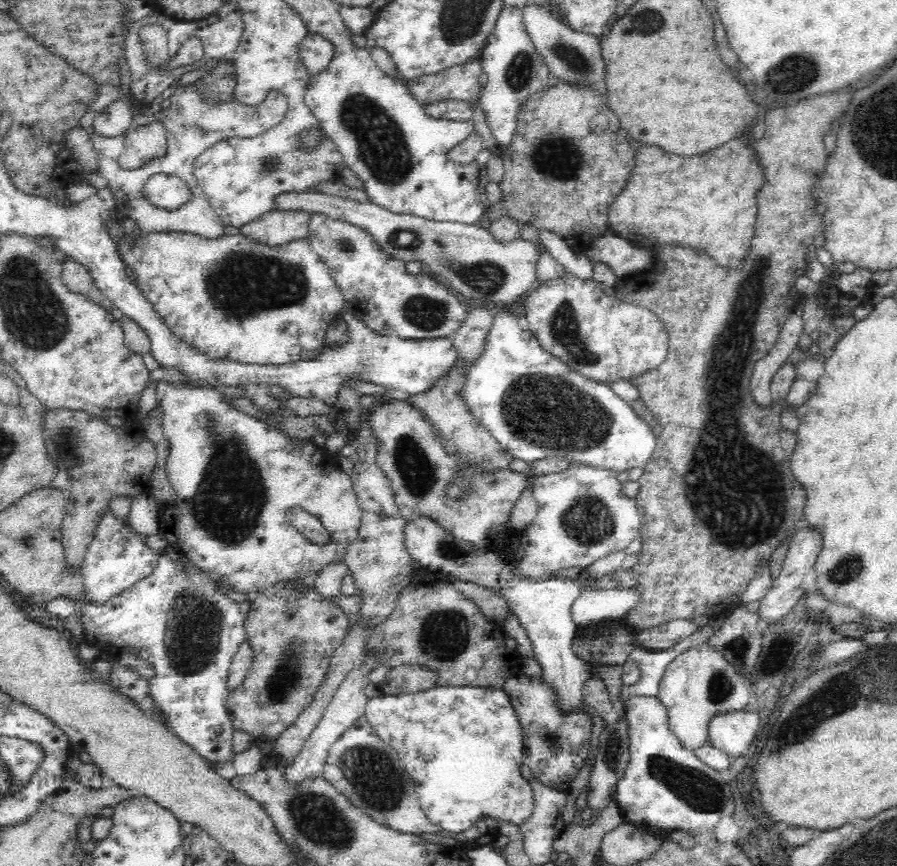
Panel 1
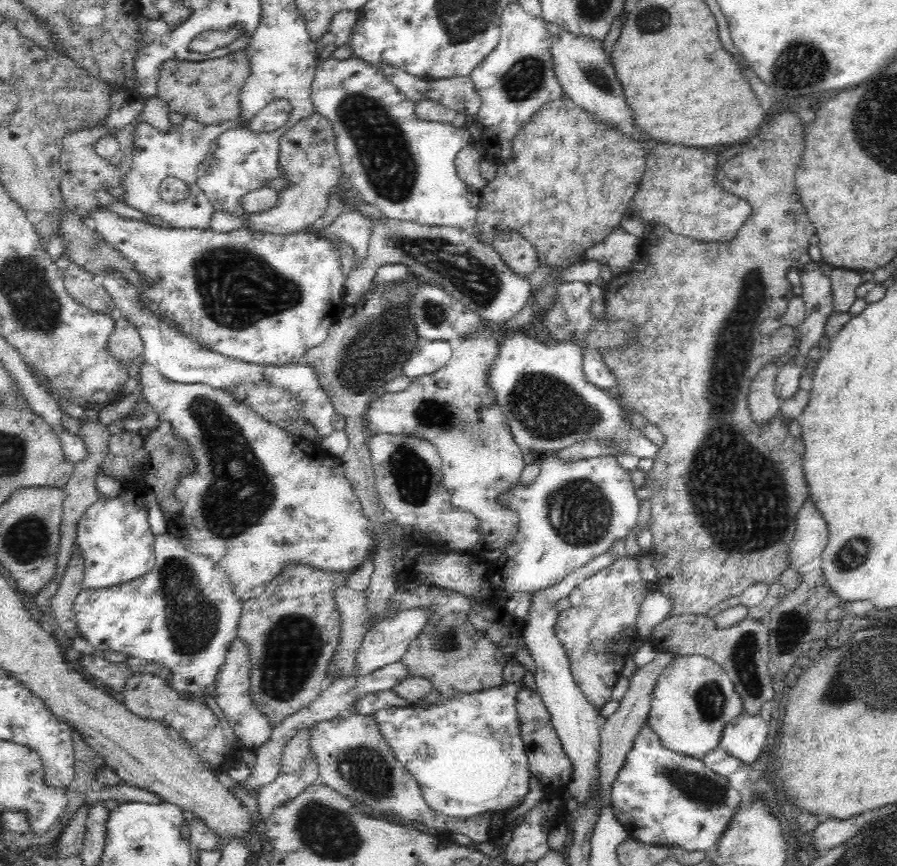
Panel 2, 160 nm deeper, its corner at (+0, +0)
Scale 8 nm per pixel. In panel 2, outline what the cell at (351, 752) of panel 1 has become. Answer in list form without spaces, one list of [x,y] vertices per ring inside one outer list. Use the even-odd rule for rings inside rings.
[[[354,713],[344,718],[336,716],[330,721],[317,723],[308,731],[310,756],[318,767],[319,783],[328,785],[347,798],[368,804],[375,815],[384,811],[396,814],[398,818],[408,818],[411,824],[426,831],[463,834],[475,844],[498,840],[504,832],[505,823],[497,811],[480,812],[480,815],[468,819],[452,819],[432,810],[425,802],[413,774],[396,759],[390,744],[384,740],[373,716]]]

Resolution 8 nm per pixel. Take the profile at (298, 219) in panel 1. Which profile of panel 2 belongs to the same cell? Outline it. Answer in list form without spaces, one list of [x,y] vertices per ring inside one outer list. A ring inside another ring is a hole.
[[[315,110],[284,132],[279,140],[280,176],[288,180],[282,189],[276,190],[277,204],[270,210],[248,216],[246,227],[250,231],[272,235],[301,233],[303,228],[315,224],[329,207],[330,194],[336,192],[343,174],[341,160],[335,147],[335,132],[325,116]]]

